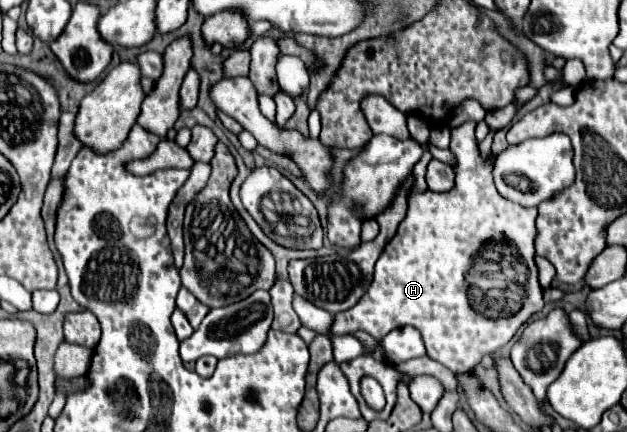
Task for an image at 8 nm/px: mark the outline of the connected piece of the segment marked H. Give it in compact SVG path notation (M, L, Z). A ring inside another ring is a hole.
M465 122L463 126L451 130L449 150L457 160L453 166L455 186L441 194L425 190L421 194L409 196L409 212L405 220L399 224L399 230L393 236L393 240L381 252L369 290L353 308L333 316L333 330L329 330L329 336L353 334L357 330L363 330L373 338L381 340L387 332L395 328L413 326L423 336L427 356L459 374L473 370L485 354L491 354L501 346L505 346L515 336L519 326L527 322L535 312L539 312L545 306L545 302L541 284L537 282L535 246L533 246L537 236L535 228L537 208L523 208L515 202L505 200L497 192L491 174L497 156L495 154L491 154L489 158L481 156L479 142L475 138L475 122ZM489 240L507 240L513 246L499 246L499 248L493 246L487 250L493 254L497 270L475 270L473 254Z

